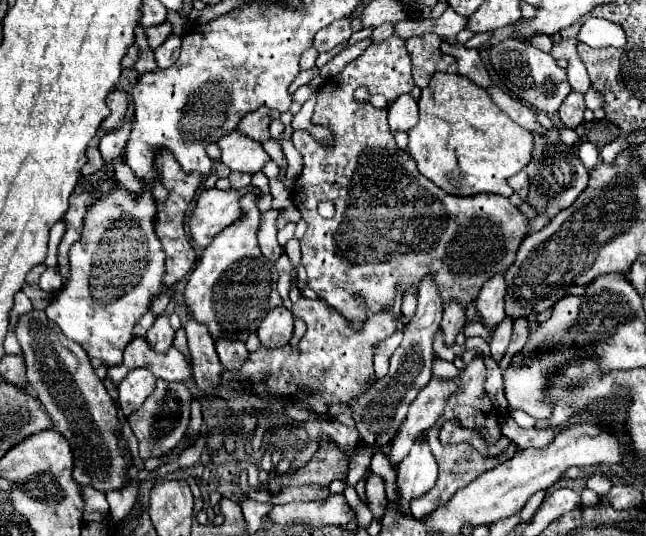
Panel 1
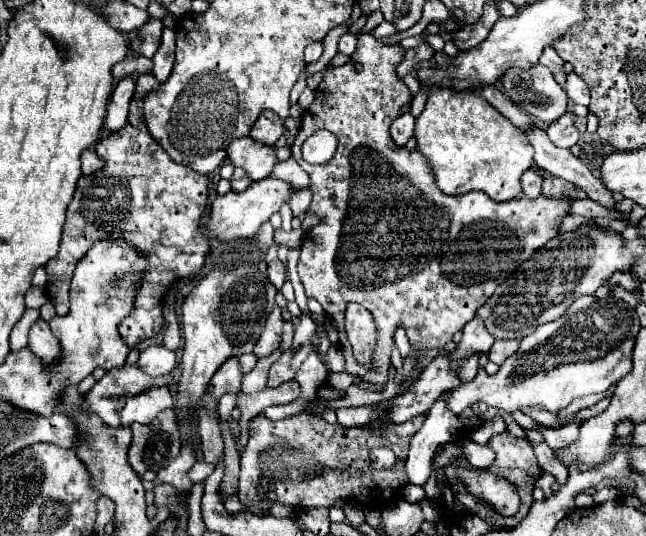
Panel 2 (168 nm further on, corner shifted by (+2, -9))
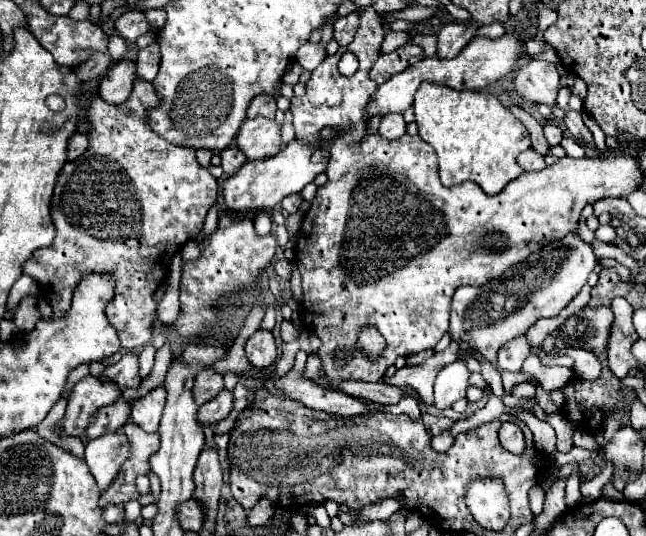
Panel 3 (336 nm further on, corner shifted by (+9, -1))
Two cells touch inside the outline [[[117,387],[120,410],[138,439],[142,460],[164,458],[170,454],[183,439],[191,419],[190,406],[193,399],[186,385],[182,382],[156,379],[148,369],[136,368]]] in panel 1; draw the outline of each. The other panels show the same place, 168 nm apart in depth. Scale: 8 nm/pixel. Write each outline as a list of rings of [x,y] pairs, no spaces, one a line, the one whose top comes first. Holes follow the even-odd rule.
[[[148,369],[131,370],[120,382],[118,387],[119,405],[122,414],[128,416],[134,413],[156,389],[157,379]]]
[[[157,379],[154,393],[144,401],[141,408],[128,416],[128,424],[138,439],[139,455],[142,460],[164,458],[180,443],[191,419],[192,400],[190,391],[184,383]]]

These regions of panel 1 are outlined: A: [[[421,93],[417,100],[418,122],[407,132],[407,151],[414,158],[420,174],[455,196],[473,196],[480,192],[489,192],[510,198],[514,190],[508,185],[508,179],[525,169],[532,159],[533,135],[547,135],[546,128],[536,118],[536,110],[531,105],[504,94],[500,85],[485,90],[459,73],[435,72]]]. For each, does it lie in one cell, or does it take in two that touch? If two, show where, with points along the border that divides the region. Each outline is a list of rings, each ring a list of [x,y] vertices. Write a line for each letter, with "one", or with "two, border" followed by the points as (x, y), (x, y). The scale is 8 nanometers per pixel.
A: two, border (487, 90), (491, 99), (532, 135)

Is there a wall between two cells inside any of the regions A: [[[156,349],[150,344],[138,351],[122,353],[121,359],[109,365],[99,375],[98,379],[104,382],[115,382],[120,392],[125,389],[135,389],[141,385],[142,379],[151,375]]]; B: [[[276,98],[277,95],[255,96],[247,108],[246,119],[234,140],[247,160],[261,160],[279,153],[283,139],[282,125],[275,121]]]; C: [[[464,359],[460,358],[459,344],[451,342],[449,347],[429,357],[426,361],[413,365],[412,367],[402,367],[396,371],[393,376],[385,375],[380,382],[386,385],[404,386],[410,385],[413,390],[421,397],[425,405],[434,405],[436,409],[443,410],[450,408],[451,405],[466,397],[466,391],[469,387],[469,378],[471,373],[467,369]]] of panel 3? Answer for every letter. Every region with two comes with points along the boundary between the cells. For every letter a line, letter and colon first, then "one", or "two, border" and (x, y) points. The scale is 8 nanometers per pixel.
A: two, border (137, 353), (138, 376), (141, 380)
B: two, border (246, 118), (261, 115), (274, 119)
C: two, border (460, 358), (441, 368), (434, 378), (434, 404)

